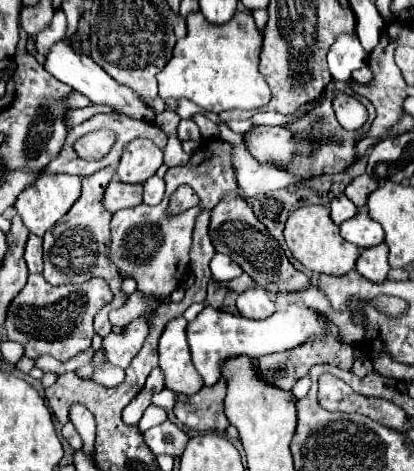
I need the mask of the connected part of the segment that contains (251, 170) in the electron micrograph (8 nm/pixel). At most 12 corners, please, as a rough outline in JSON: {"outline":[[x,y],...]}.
{"outline":[[219,124],[233,148],[237,184],[247,202],[257,194],[301,182],[257,162],[243,134]]}

